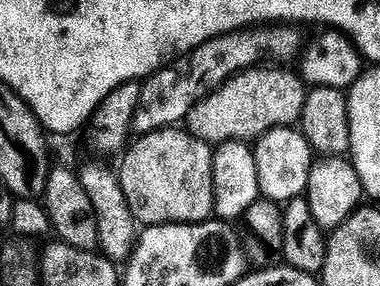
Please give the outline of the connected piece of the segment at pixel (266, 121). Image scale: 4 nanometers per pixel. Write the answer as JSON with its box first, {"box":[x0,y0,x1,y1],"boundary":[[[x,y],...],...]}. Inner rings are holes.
{"box":[191,68,306,144],"boundary":[[[285,68],[265,69],[248,70],[210,93],[213,95],[201,107],[198,105],[192,115],[191,121],[197,125],[196,133],[210,144],[220,144],[234,140],[257,140],[271,130],[292,127],[300,119],[305,106],[306,83],[296,73],[288,74]],[[236,98],[241,98],[241,106],[233,106]]]}

